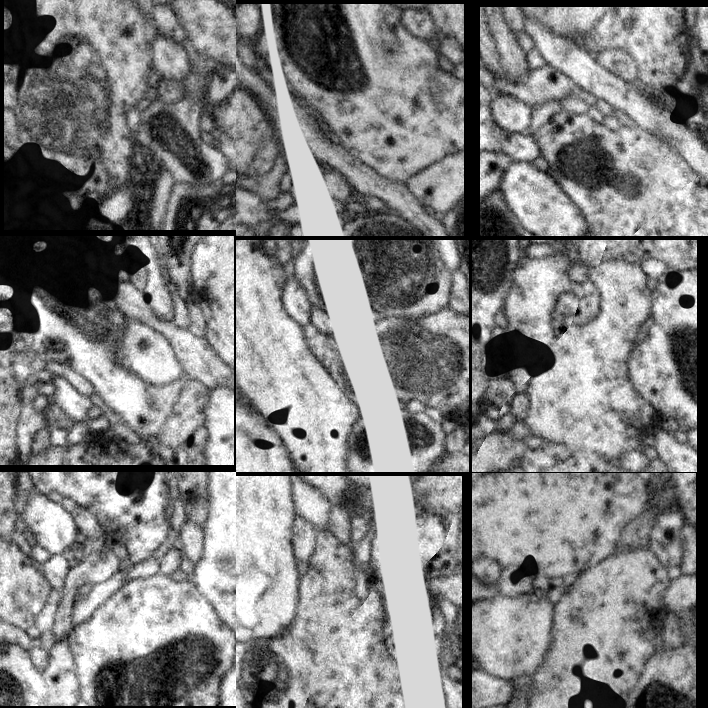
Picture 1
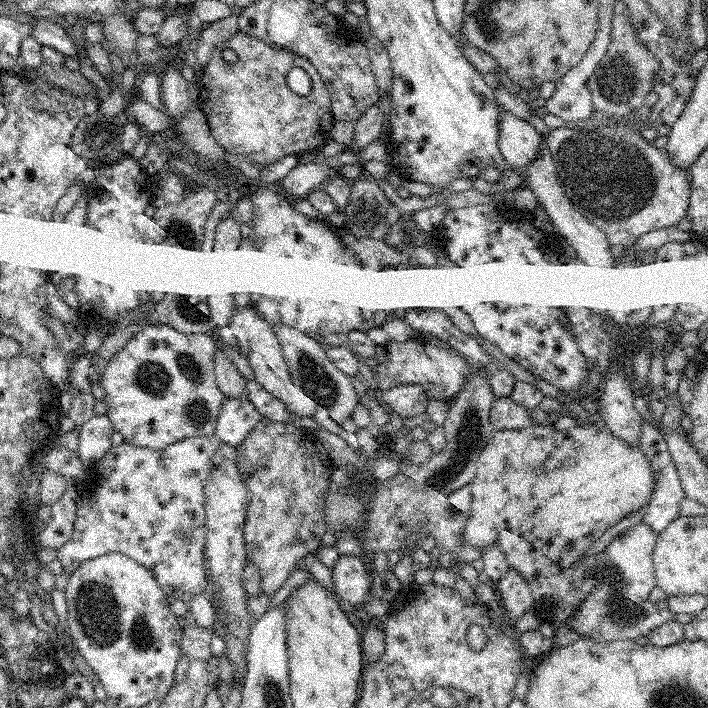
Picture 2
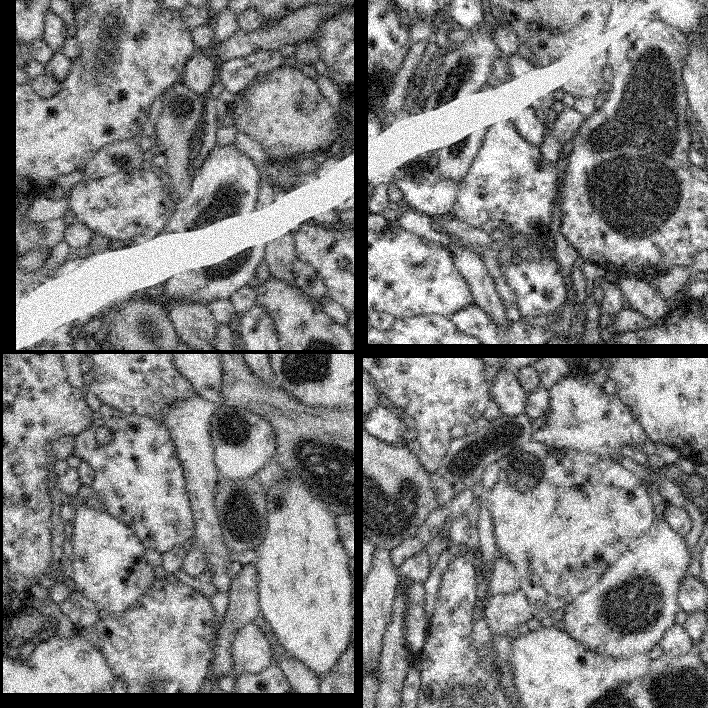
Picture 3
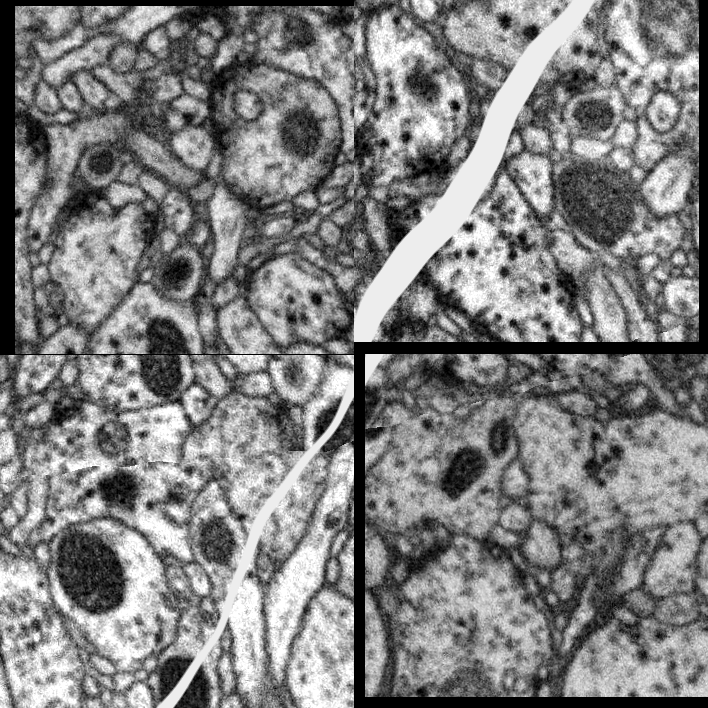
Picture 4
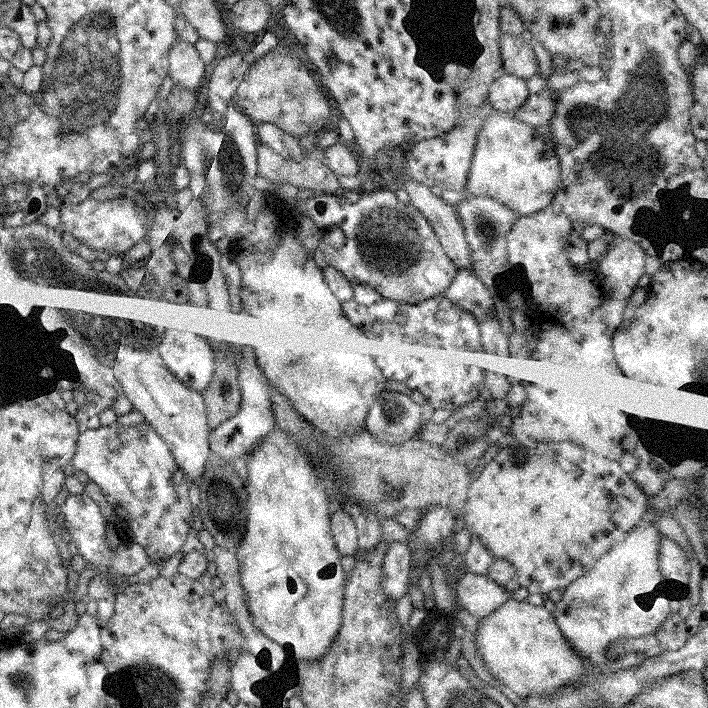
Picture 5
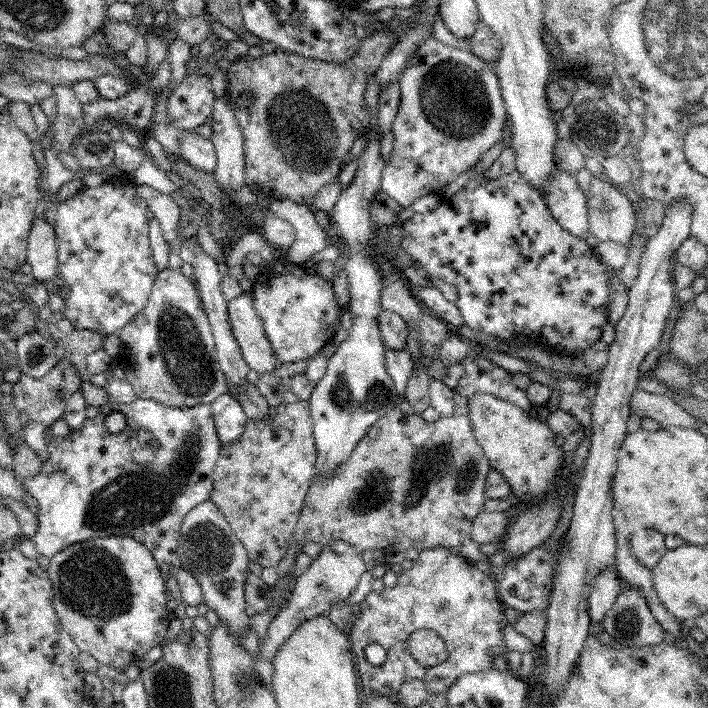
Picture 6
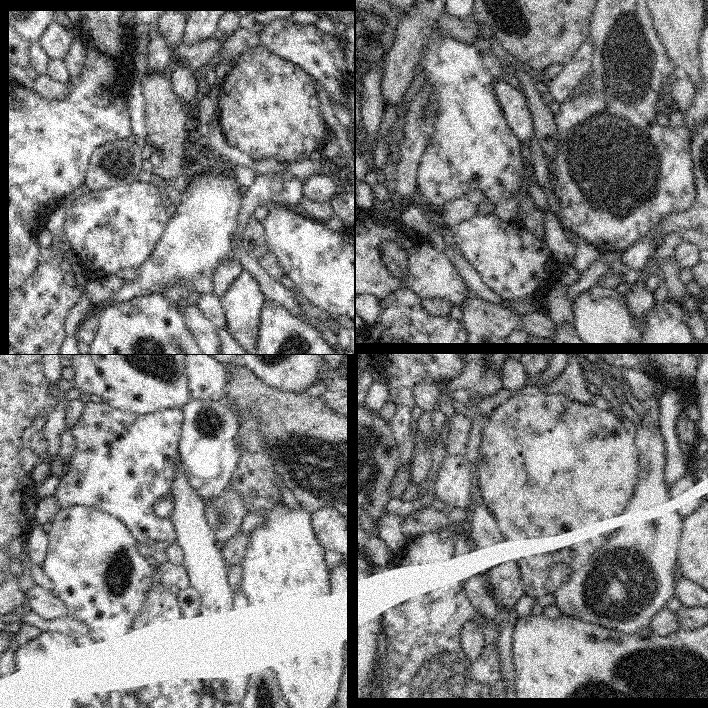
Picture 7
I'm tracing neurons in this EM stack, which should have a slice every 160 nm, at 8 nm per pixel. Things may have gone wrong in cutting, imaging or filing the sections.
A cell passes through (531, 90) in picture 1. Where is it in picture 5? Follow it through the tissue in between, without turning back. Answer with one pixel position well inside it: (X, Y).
(446, 162)

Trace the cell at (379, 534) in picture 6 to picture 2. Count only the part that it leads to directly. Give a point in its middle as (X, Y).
(400, 505)

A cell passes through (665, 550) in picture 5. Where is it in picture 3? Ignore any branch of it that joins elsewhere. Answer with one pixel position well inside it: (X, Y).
(694, 596)

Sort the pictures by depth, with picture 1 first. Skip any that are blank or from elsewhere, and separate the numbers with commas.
1, 5, 3, 7, 2, 4, 6

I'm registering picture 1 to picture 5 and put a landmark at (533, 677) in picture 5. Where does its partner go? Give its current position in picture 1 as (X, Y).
(538, 670)

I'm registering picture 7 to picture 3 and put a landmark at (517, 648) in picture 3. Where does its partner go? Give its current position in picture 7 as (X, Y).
(507, 628)

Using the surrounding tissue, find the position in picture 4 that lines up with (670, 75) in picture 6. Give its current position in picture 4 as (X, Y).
(651, 69)

